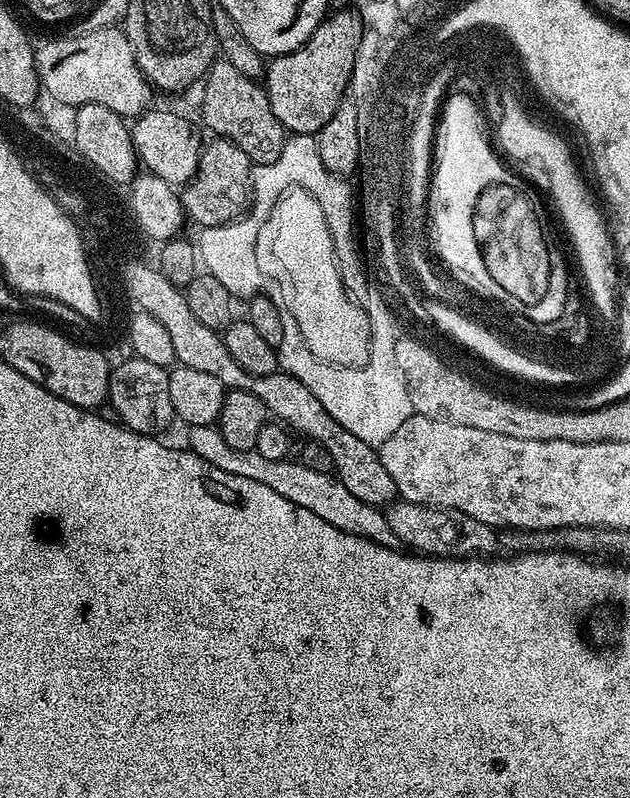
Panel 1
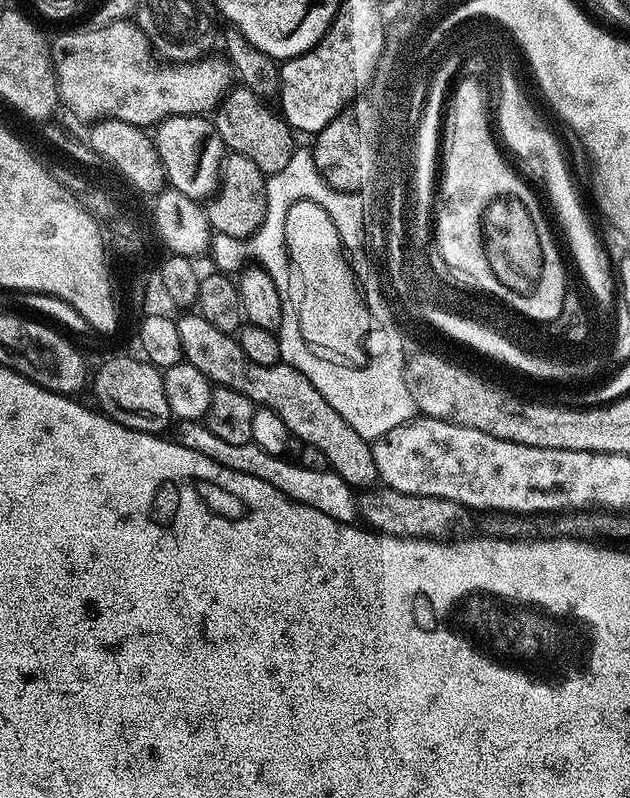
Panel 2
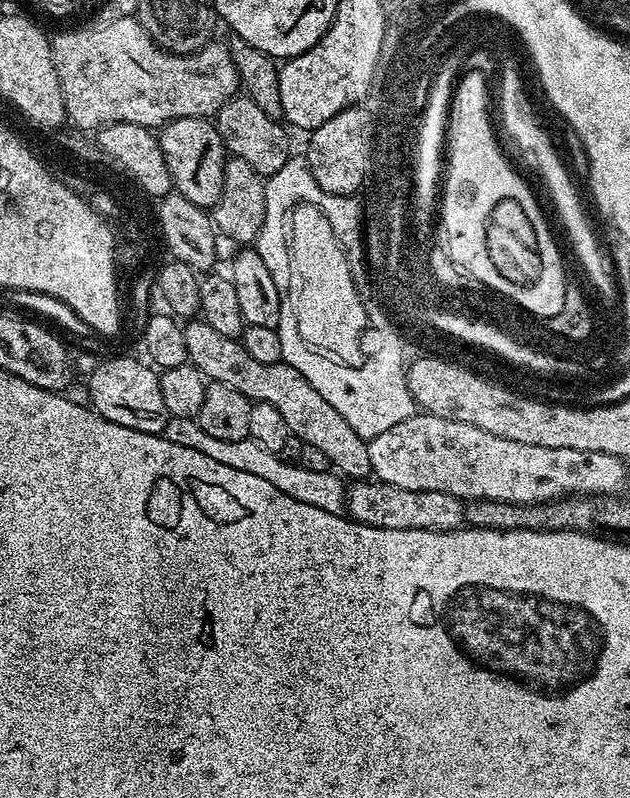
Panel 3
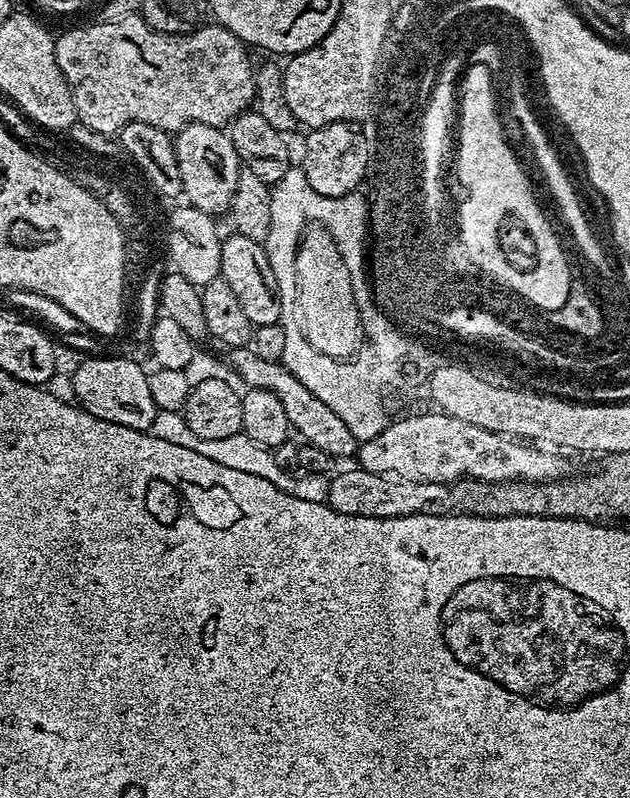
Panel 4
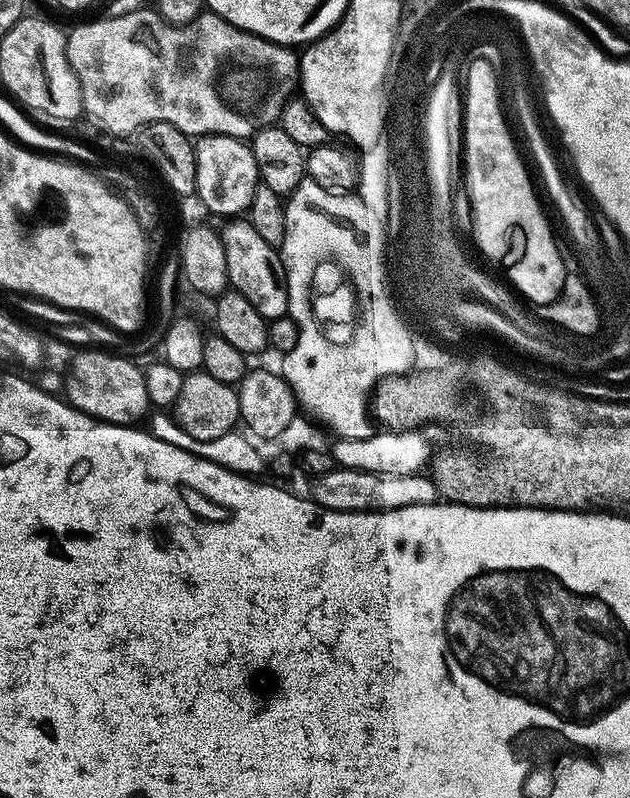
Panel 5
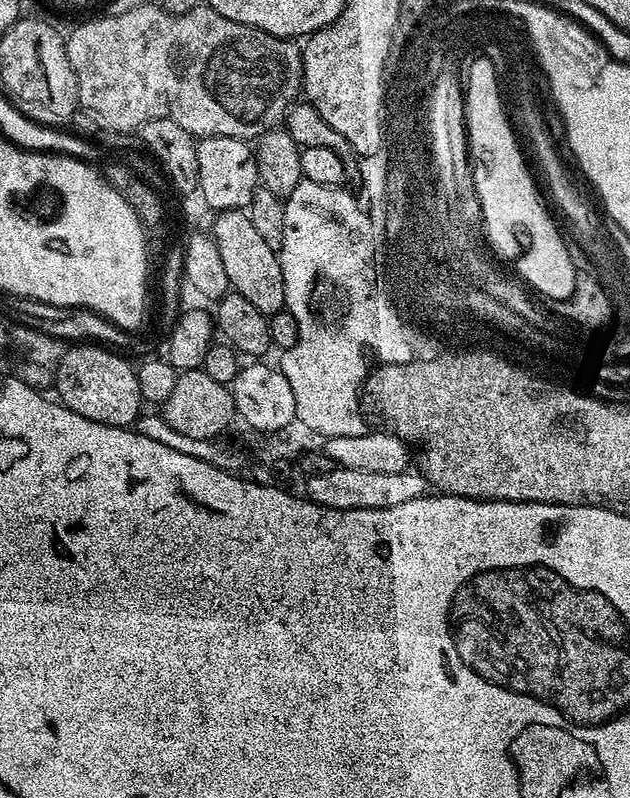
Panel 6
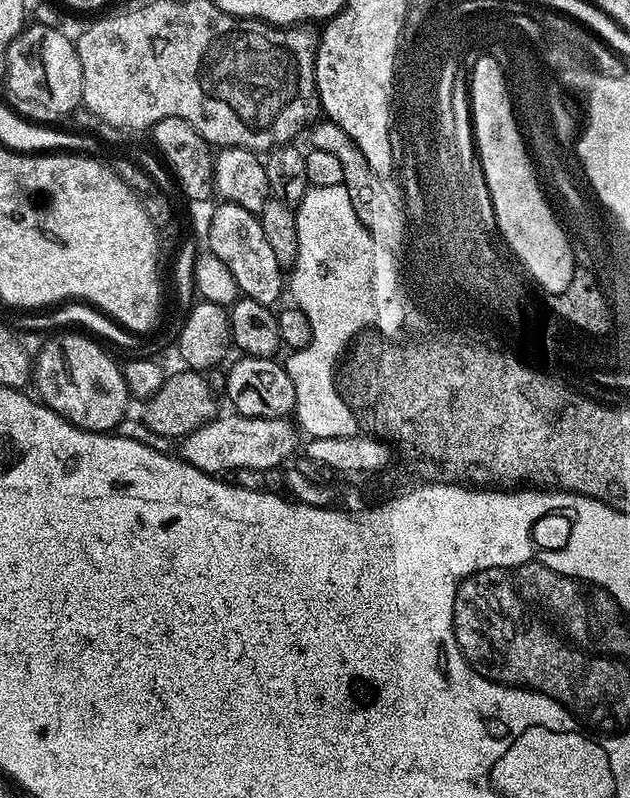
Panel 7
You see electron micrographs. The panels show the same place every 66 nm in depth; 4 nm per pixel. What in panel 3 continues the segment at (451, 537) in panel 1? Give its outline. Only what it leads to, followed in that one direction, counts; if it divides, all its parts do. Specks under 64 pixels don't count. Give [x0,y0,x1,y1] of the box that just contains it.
[346,478,465,532]

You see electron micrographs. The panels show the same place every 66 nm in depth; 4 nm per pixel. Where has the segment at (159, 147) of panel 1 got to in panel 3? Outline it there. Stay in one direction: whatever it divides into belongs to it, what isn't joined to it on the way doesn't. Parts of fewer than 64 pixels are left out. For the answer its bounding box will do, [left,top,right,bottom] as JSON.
[158,116,226,209]

